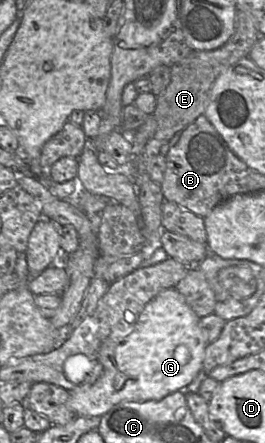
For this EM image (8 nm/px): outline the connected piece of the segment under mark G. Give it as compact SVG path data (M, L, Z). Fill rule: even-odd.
M176 287L160 292L145 306L133 332L121 339L107 338L102 343L98 353L98 359L103 365L101 376L88 389L71 391L69 408L77 416L101 418L121 402L159 401L167 395L187 387L203 370L205 350L210 344L199 325L200 319Z

